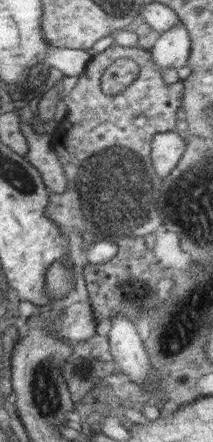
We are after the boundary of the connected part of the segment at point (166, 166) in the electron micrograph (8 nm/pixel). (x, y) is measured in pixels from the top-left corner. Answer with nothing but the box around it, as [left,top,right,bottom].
[149,130,185,178]

